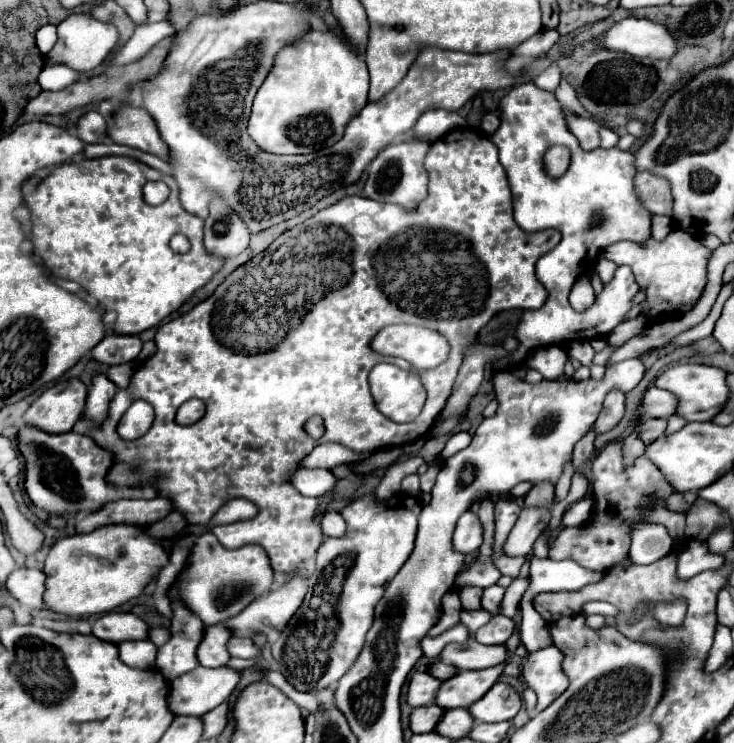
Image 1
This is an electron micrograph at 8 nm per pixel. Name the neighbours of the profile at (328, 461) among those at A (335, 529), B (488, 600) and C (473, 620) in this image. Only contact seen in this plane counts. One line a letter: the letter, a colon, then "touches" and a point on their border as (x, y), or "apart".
A: apart
B: apart
C: apart

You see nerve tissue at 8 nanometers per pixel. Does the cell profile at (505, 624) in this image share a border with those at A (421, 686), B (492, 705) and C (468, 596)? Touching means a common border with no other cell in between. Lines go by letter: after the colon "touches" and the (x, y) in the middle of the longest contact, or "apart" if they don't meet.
A: apart
B: apart
C: apart

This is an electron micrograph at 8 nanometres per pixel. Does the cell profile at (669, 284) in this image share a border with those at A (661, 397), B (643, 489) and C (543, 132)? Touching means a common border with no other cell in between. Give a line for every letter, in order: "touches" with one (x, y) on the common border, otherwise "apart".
A: apart
B: apart
C: touches (625, 240)

